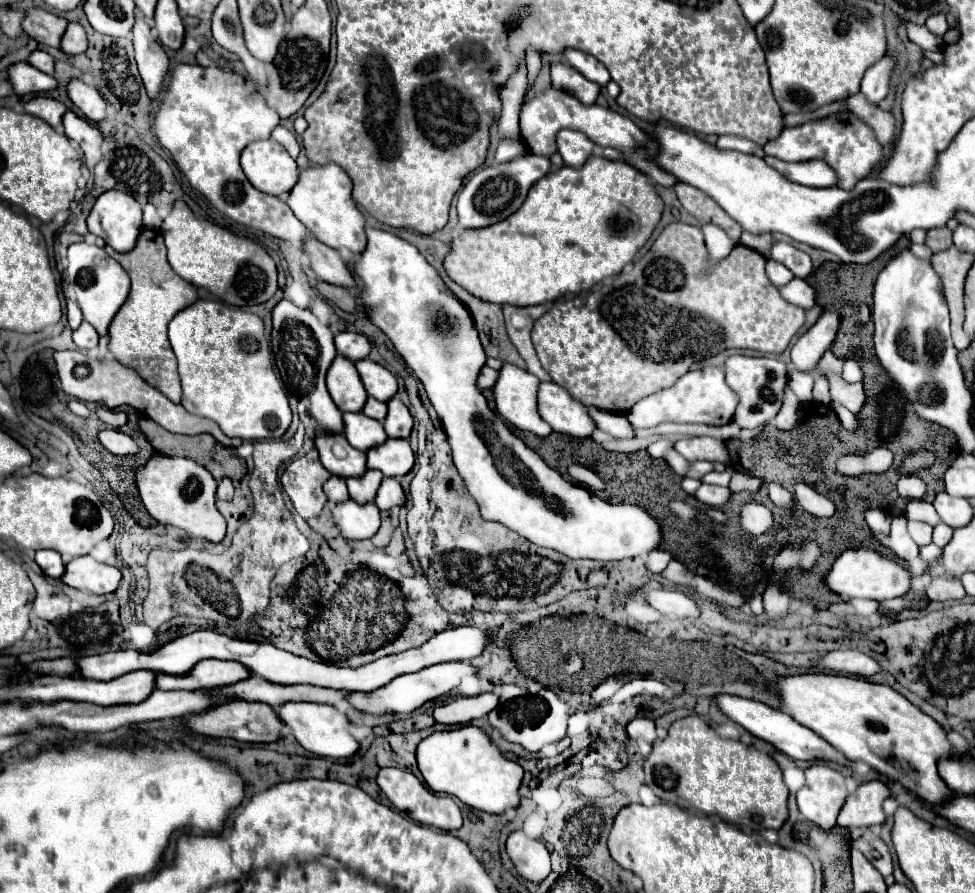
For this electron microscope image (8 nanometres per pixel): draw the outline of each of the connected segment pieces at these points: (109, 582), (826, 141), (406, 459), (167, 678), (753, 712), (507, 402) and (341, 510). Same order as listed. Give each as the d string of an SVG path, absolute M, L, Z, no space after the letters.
M78 556L66 564L66 572L60 580L78 590L108 594L118 588L120 578L118 568L96 562L92 556Z
M848 110L800 124L796 128L786 128L776 140L768 142L764 150L766 154L770 152L770 156L776 156L784 162L804 162L804 160L820 158L836 170L837 187L844 190L853 189L859 180L870 176L884 162L884 148L876 140L876 136L870 136L870 126Z
M388 438L378 448L370 448L368 452L368 468L382 470L384 476L404 476L414 466L414 452L410 448L410 440Z
M200 660L188 674L172 676L172 674L156 674L158 690L202 690L202 688L220 688L228 684L236 684L248 678L250 672L238 662L222 662L222 660Z
M728 694L716 696L716 702L728 718L732 718L740 726L744 726L756 738L770 742L772 746L776 746L780 752L784 752L792 760L828 760L828 762L836 762L836 764L854 768L854 762L850 762L844 754L840 754L836 748L832 748L826 740L822 740L810 728L798 724L796 720L792 720L792 716L788 716L780 710L774 710L762 702L754 702L754 700L746 700L746 698L738 698L738 696L728 696Z
M504 364L494 384L494 398L498 412L510 424L544 438L552 432L552 428L540 418L536 408L538 384L540 380L534 374L514 364Z
M350 498L344 504L334 504L332 514L346 540L372 538L380 528L380 510L374 502L358 504Z

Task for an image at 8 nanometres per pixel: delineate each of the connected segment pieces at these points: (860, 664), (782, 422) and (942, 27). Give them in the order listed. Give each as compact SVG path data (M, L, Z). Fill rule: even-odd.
M836 650L836 652L828 652L820 664L820 668L826 668L830 672L838 672L838 674L848 674L848 676L874 676L878 672L882 672L882 666L878 662L874 662L872 656L860 652L860 650Z
M792 390L786 392L786 398L784 398L784 404L780 408L780 412L776 414L776 418L772 420L772 426L780 428L780 430L792 430L798 422L800 422L800 416L798 416L798 408L800 408L800 400L796 398L796 394Z
M932 14L932 16L926 20L925 25L930 32L938 36L943 36L949 28L944 14Z

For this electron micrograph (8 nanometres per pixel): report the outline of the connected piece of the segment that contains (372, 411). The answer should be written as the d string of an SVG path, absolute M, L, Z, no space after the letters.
M368 398L368 402L366 402L366 406L364 406L362 412L366 416L378 420L378 422L384 422L384 418L386 418L386 404L384 402L378 402L374 398Z

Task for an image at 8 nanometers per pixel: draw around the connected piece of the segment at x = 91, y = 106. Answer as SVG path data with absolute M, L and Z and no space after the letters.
M76 78L68 84L68 96L88 120L102 122L106 118L106 102L94 86L88 86L86 82Z

